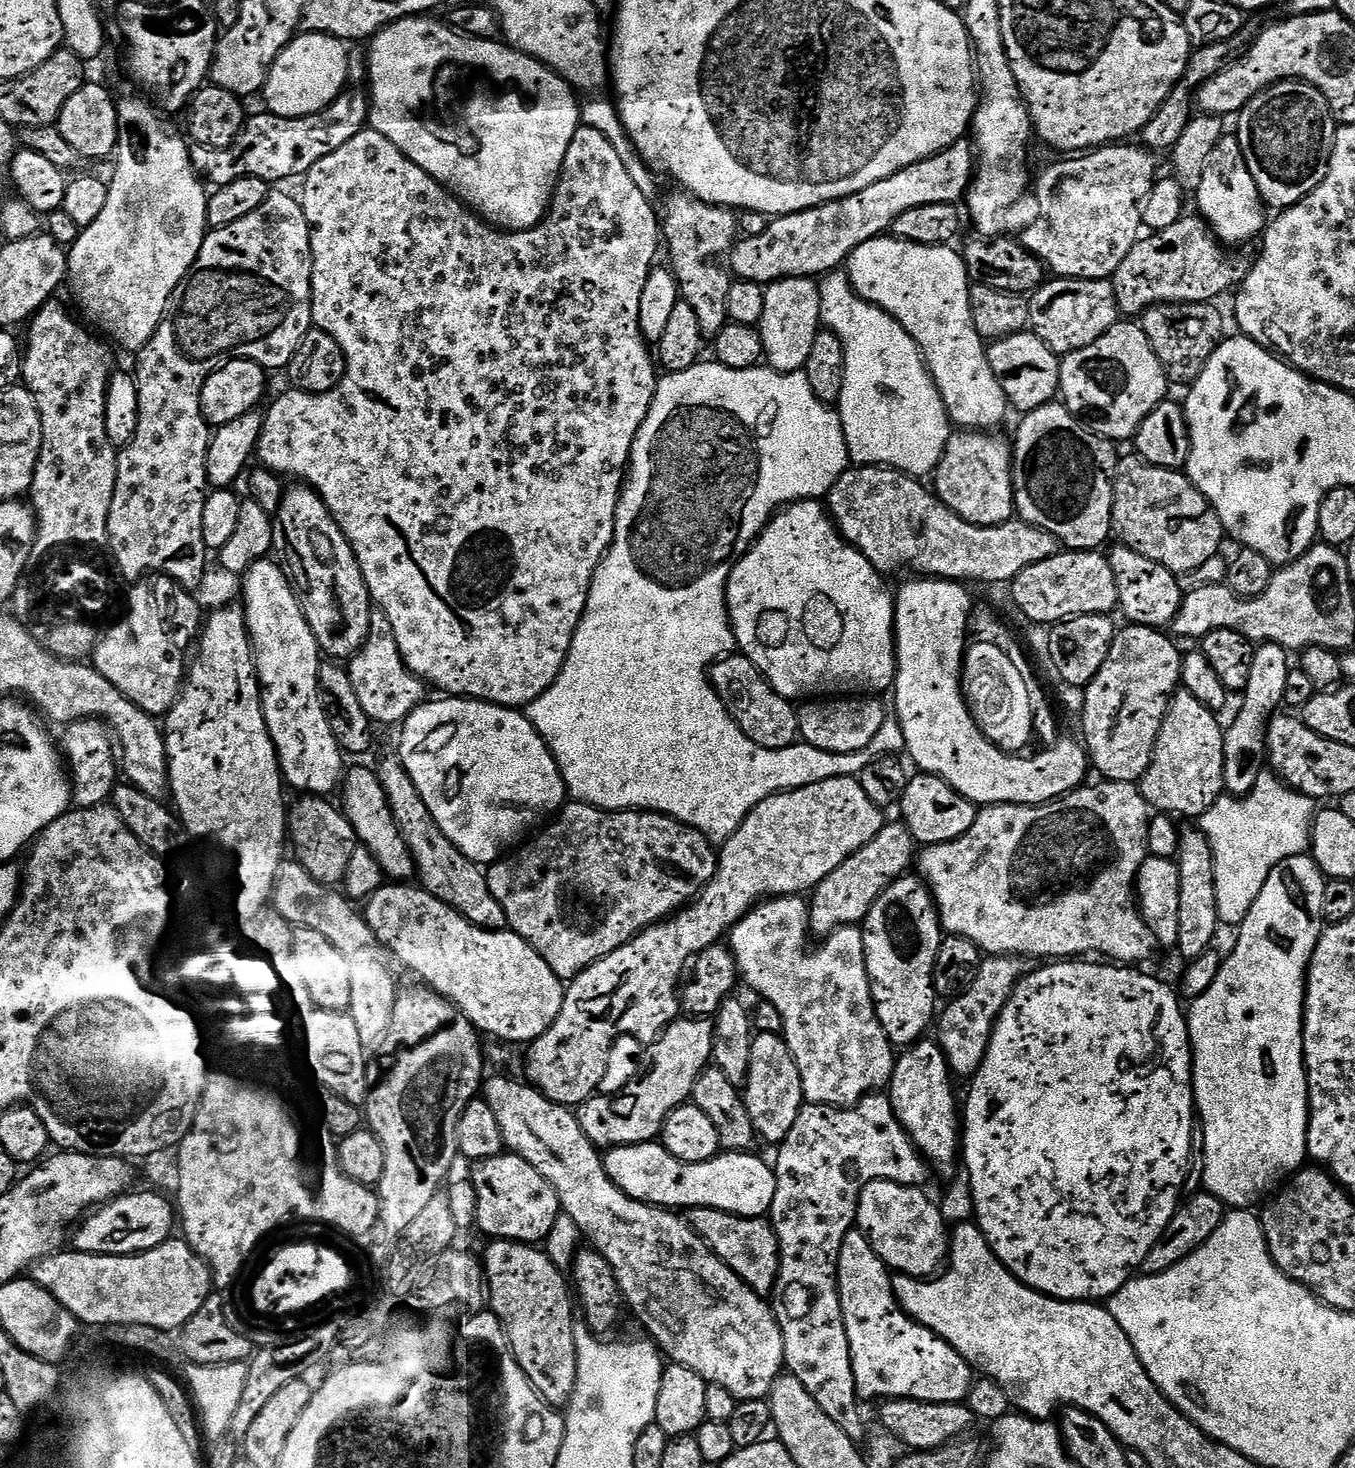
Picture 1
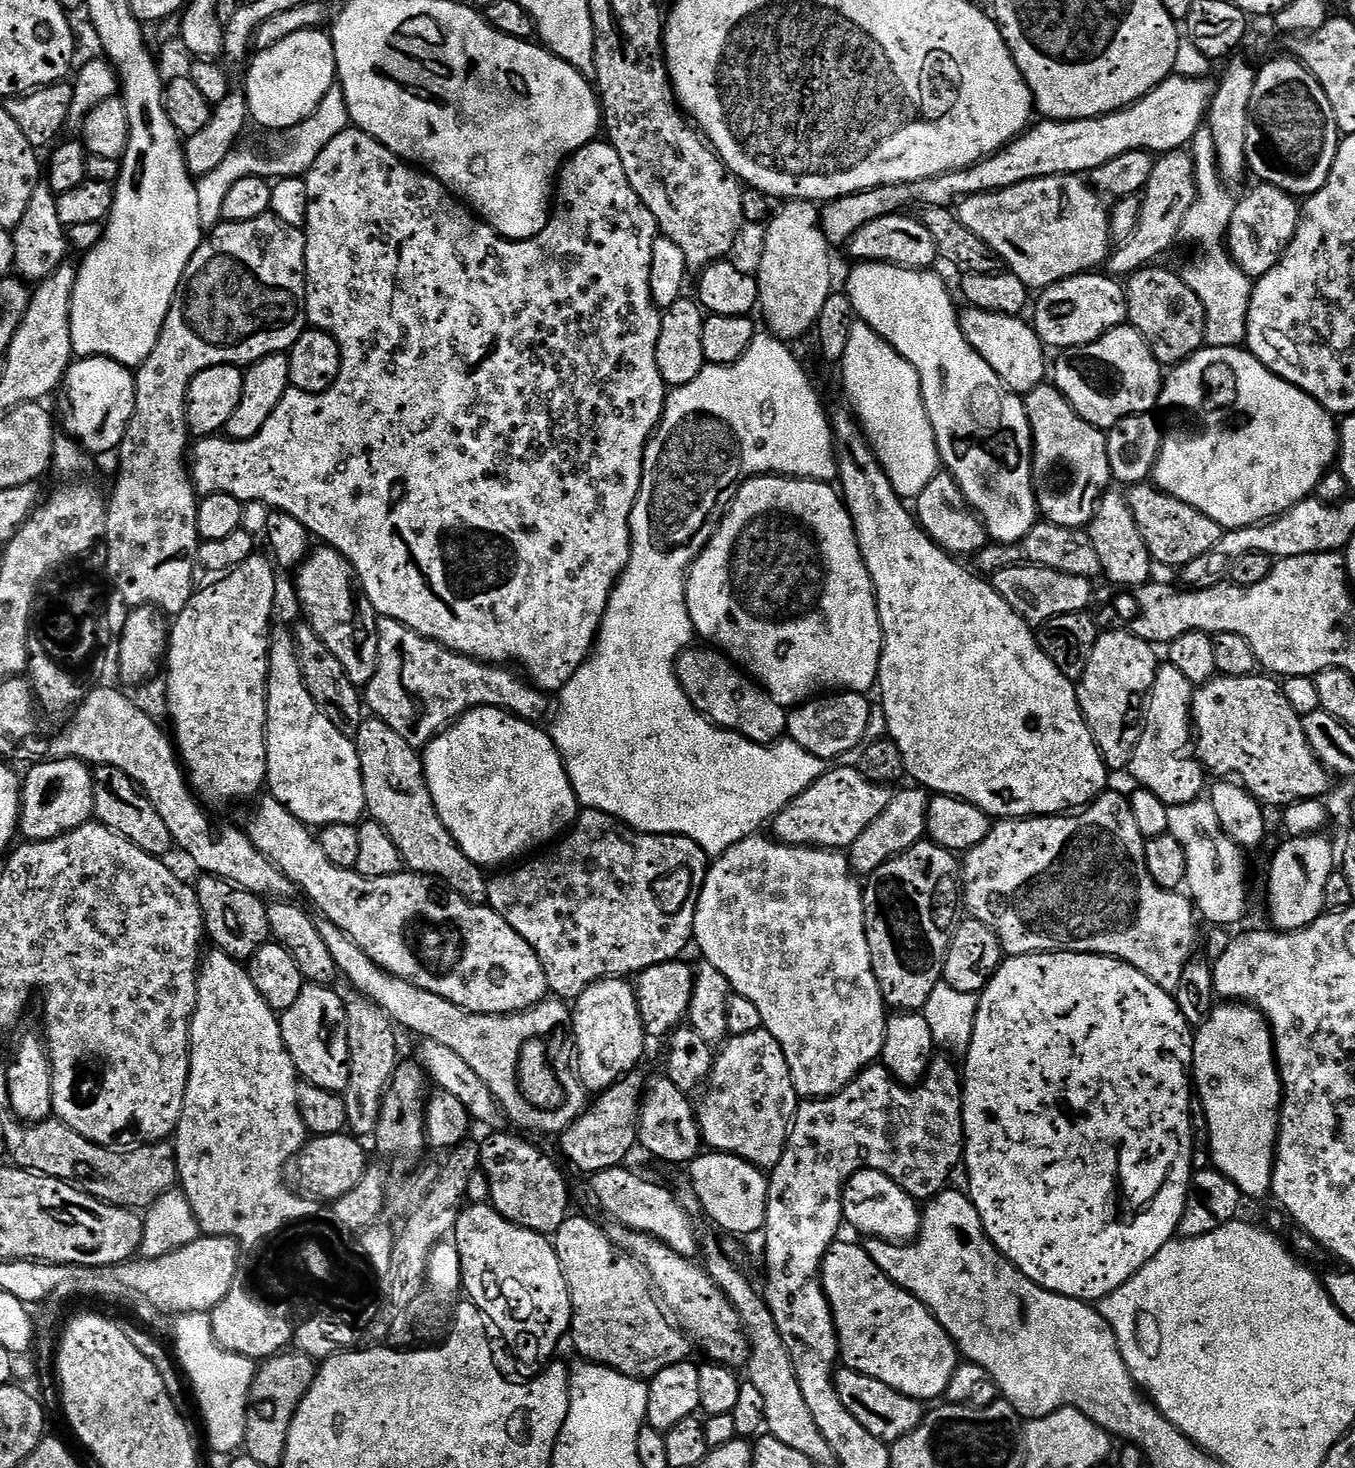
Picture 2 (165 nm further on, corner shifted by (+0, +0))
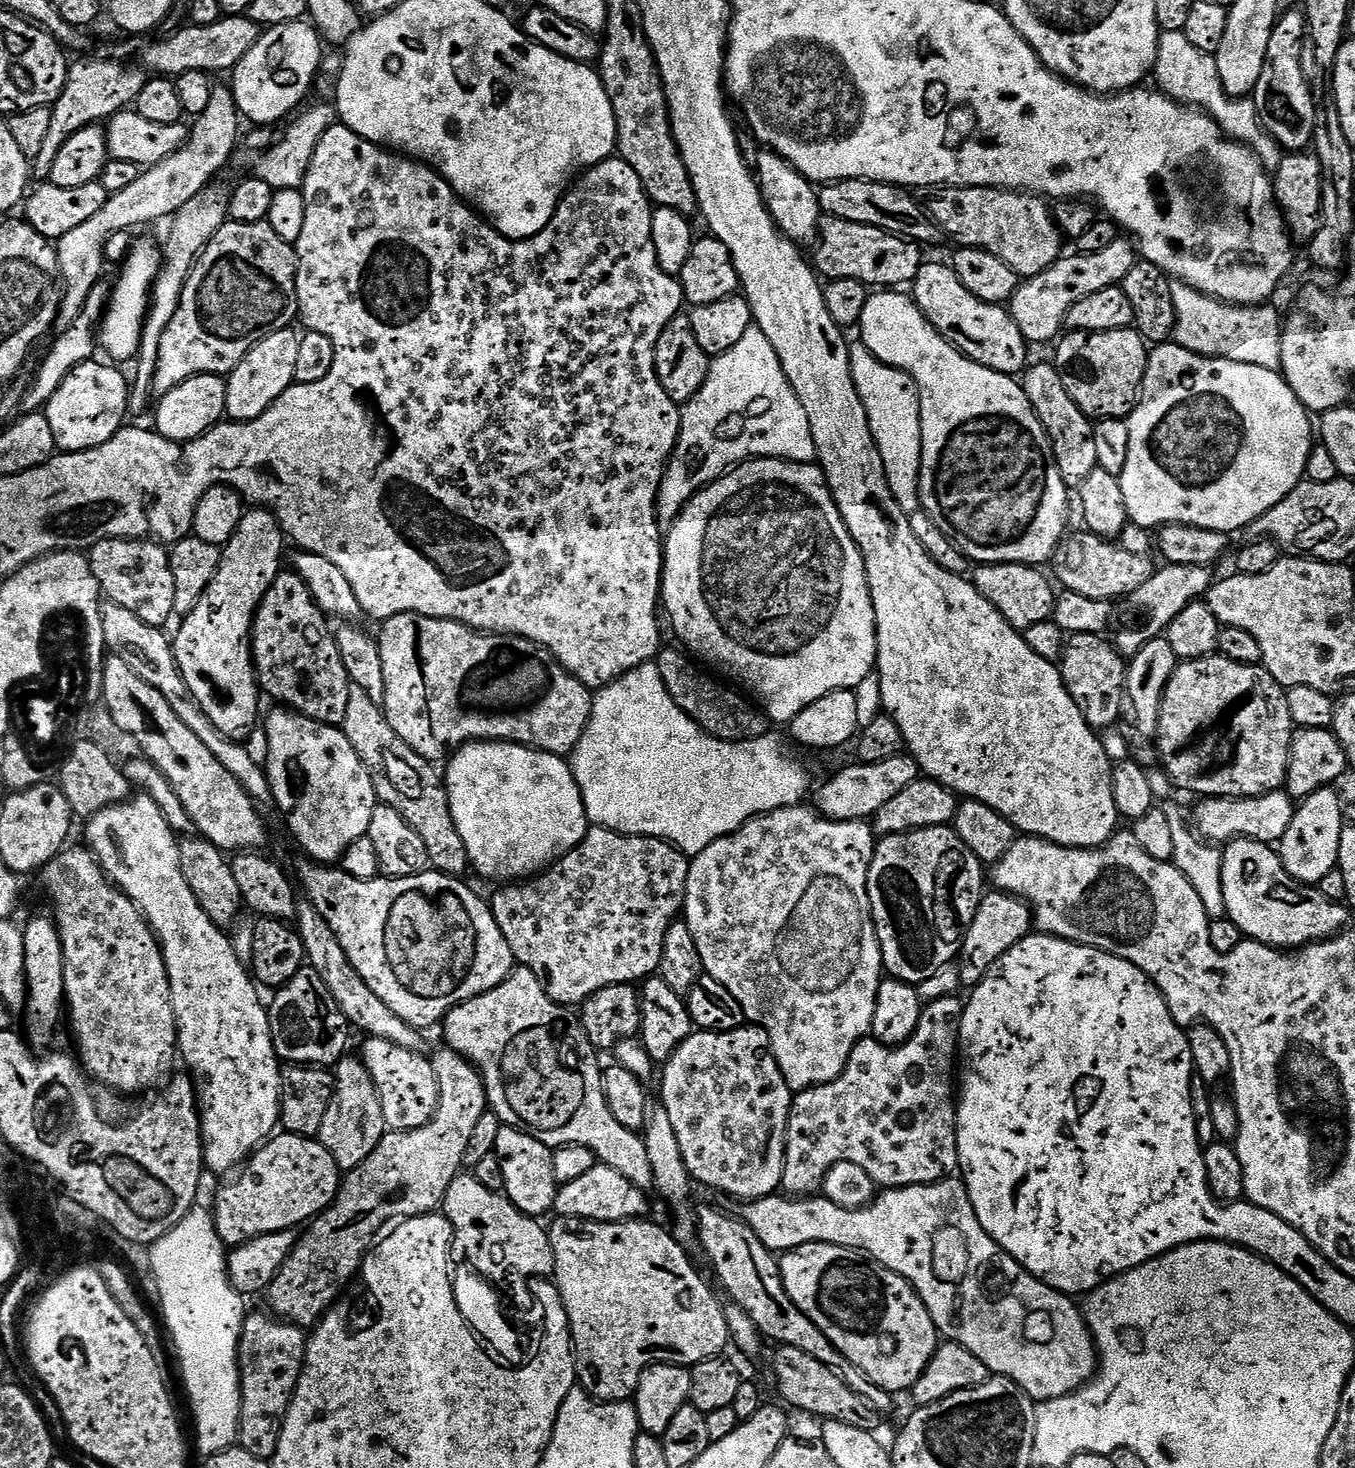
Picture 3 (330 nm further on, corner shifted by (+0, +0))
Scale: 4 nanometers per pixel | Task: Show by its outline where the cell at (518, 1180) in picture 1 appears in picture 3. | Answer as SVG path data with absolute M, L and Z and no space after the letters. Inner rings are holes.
M501 1127L496 1143L496 1157L502 1162L502 1174L506 1177L506 1186L503 1195L524 1216L544 1218L547 1212L551 1213L556 1207L557 1182L554 1178L553 1149L547 1144L538 1142L529 1132L517 1128Z

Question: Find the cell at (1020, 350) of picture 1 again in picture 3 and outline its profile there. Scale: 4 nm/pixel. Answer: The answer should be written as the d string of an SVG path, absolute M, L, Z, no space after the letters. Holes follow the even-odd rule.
M925 262L910 288L916 304L924 316L947 340L974 362L986 366L1003 376L1019 377L1029 367L1030 345L1024 338L1018 322L1007 307L987 304L982 298L974 298L958 278L956 271L947 263Z

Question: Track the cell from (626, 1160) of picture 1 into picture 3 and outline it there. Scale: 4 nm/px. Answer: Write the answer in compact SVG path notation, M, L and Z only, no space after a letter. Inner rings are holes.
M945 1178L937 1180L935 1184L915 1184L909 1188L890 1188L881 1191L876 1199L864 1208L843 1208L830 1202L823 1194L817 1194L811 1198L789 1198L784 1194L773 1194L761 1200L745 1203L741 1208L744 1209L738 1212L739 1219L748 1224L750 1230L754 1230L754 1234L758 1234L762 1246L766 1246L774 1254L789 1252L792 1248L797 1248L803 1244L833 1244L834 1246L858 1248L863 1255L869 1256L871 1260L877 1260L883 1268L894 1270L894 1274L898 1274L904 1281L911 1284L912 1289L920 1295L930 1318L936 1324L937 1333L941 1337L970 1350L970 1354L974 1354L974 1358L978 1358L978 1362L982 1362L982 1366L986 1366L992 1376L1004 1376L1007 1380L1013 1380L1031 1400L1039 1402L1068 1396L1071 1392L1076 1392L1079 1388L1084 1387L1098 1371L1096 1342L1093 1340L1091 1332L1088 1331L1085 1313L1081 1309L1080 1312L1076 1309L1077 1301L1073 1297L1064 1295L1063 1292L1056 1292L1050 1286L1046 1286L1038 1277L1028 1273L1015 1258L1006 1254L992 1241L990 1234L986 1234L982 1222L978 1222L978 1214L974 1214L974 1206L970 1202L968 1187L964 1185L963 1179Z

